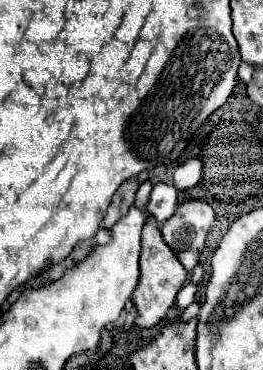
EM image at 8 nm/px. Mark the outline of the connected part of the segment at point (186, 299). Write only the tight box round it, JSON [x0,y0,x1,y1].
[176,283,196,309]

